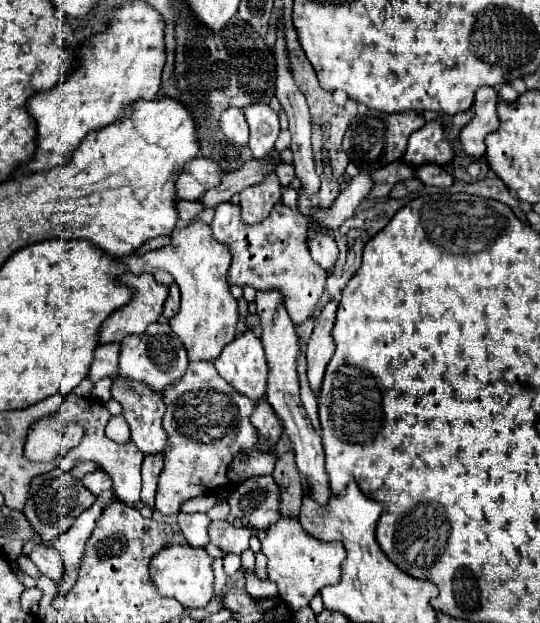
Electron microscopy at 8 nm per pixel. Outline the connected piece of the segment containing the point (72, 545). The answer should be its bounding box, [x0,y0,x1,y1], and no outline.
[56,491,118,593]

